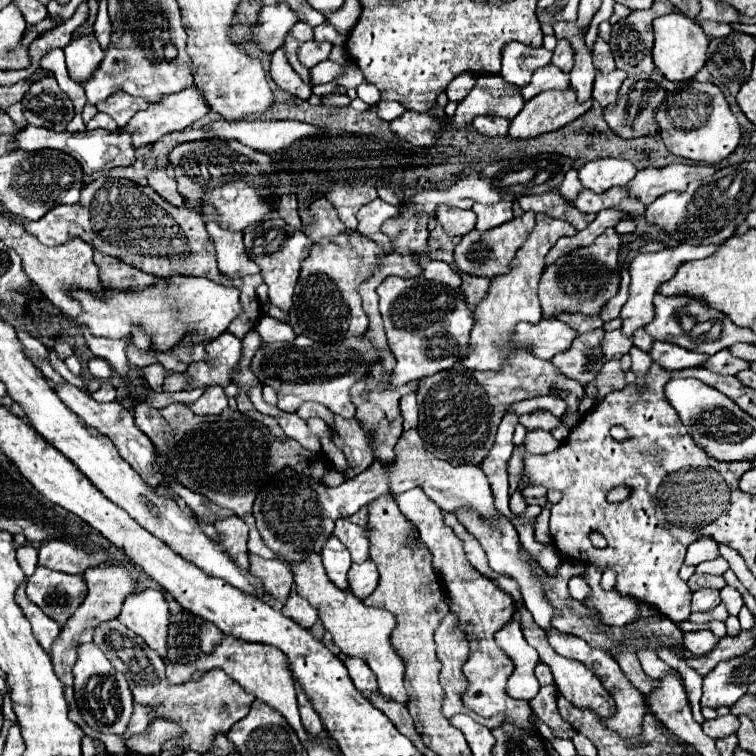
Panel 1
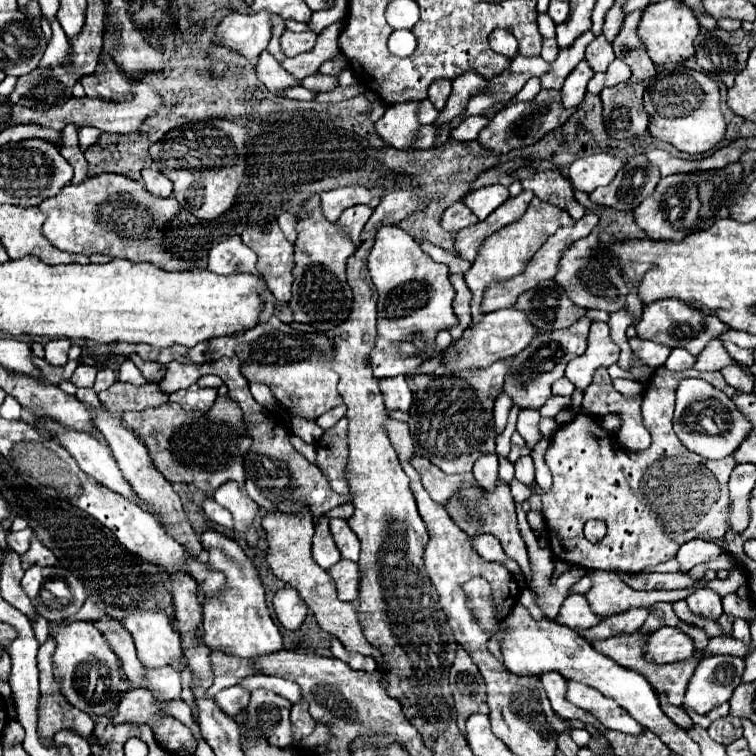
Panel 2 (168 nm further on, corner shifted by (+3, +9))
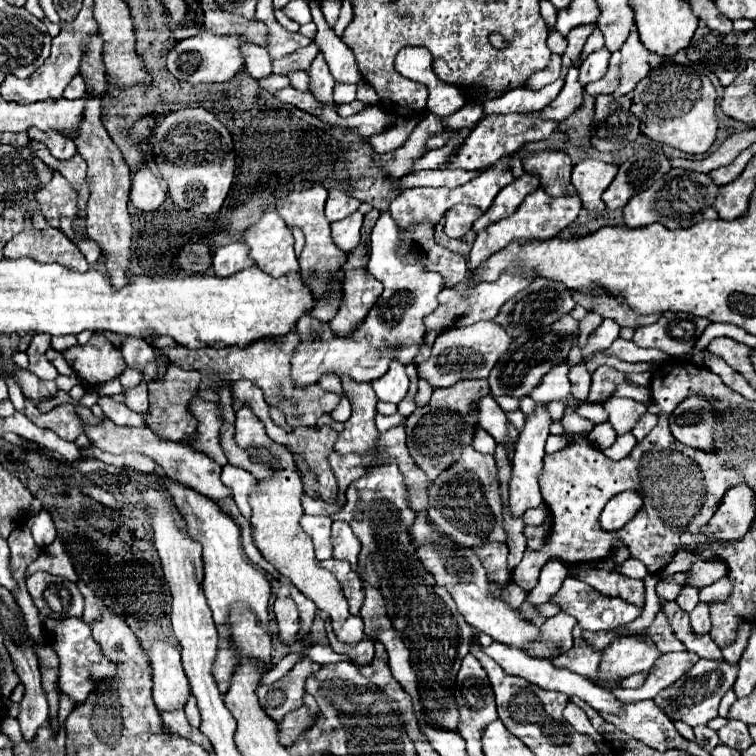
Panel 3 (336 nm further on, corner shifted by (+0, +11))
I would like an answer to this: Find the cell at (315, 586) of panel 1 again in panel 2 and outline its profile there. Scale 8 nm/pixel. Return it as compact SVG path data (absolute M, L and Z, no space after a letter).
M269 513L263 517L263 529L267 533L267 545L269 545L269 553L267 553L269 567L273 569L273 573L279 579L283 579L293 589L297 589L301 599L313 611L321 629L335 635L347 647L347 651L359 651L361 655L373 657L379 665L385 665L385 657L363 635L357 601L353 601L353 603L339 601L333 577L327 571L323 571L311 557L311 539L313 539L313 531L315 531L313 517L309 513L299 513L299 515Z

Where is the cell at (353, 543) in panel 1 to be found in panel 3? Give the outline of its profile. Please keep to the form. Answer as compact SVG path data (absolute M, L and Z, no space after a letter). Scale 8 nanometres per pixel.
M334 521L332 523L332 545L334 545L334 559L348 561L352 569L358 569L358 553L360 553L360 541L352 533L350 525L346 521Z

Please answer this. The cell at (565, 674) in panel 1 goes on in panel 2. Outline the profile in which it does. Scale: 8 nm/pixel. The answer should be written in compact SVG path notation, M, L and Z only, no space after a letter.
M567 679L565 697L573 705L595 715L607 729L615 729L615 731L623 731L623 733L631 733L631 735L637 735L643 731L643 727L623 707L619 707L613 699L603 697L597 689L589 687L589 685Z

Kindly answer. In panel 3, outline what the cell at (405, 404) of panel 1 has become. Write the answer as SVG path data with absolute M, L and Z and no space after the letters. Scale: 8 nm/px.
M392 361L388 373L372 381L372 389L380 401L398 403L408 391L408 375L404 371L404 365L400 361Z

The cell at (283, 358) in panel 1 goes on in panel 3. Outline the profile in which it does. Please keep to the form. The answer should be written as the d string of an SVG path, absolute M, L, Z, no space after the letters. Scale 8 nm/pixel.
M296 331L284 335L284 337L274 337L274 339L262 339L262 341L256 341L248 347L224 347L224 349L214 349L214 347L206 347L206 349L184 349L182 345L176 345L176 341L172 341L172 337L156 337L154 341L154 347L158 347L160 353L164 353L170 361L176 361L176 365L184 365L184 369L200 369L200 373L206 373L206 375L220 375L222 381L236 381L236 379L248 379L252 381L256 387L262 389L264 393L264 399L266 403L272 407L276 405L276 409L280 409L286 417L286 421L292 421L292 427L300 427L300 425L308 425L308 427L314 427L318 417L324 415L324 413L332 413L340 401L340 395L334 395L334 393L326 393L322 391L318 385L310 385L306 389L298 389L290 377L290 357L298 345L300 337Z

